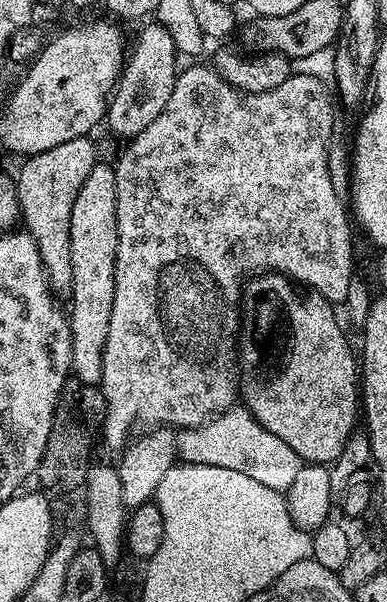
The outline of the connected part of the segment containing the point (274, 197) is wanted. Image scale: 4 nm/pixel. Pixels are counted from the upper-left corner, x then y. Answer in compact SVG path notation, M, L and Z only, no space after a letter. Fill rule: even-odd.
M196 64L193 68L188 68L177 75L173 86L173 93L170 94L169 101L166 102L165 108L157 118L151 122L150 126L146 126L141 133L137 134L130 140L128 149L120 156L120 161L114 164L117 182L117 258L116 258L116 277L114 278L114 304L110 313L109 333L106 335L106 344L104 350L104 365L101 368L101 380L99 389L104 393L104 403L106 405L106 415L102 425L102 440L105 440L110 447L120 450L129 443L130 435L128 431L135 426L136 423L148 424L144 426L167 426L173 430L184 428L198 428L204 425L213 417L219 417L221 413L227 412L237 403L238 400L238 384L232 381L232 368L228 363L232 360L232 347L236 344L236 327L240 324L240 312L236 307L239 306L240 300L242 304L242 284L240 288L240 279L247 272L251 274L279 274L287 276L289 280L297 285L303 286L305 289L316 292L319 296L324 296L329 302L337 302L336 300L344 300L348 296L348 291L352 288L352 228L349 213L346 211L346 204L340 201L341 193L334 186L334 182L330 178L330 170L328 169L328 149L332 136L332 102L328 98L329 89L326 84L315 76L299 76L291 74L286 78L280 86L274 90L267 90L265 93L250 93L238 90L234 86L230 86L230 82L226 82L220 77L215 68Z

